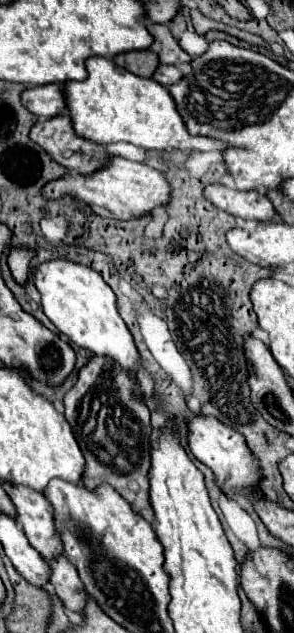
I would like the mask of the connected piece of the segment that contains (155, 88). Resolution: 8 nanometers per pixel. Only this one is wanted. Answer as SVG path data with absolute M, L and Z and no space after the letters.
M89 56L85 60L87 78L83 82L65 82L65 110L71 116L77 136L95 144L131 142L145 150L225 150L227 144L207 136L191 136L175 108L165 86L153 78L141 78L119 68L113 60Z

